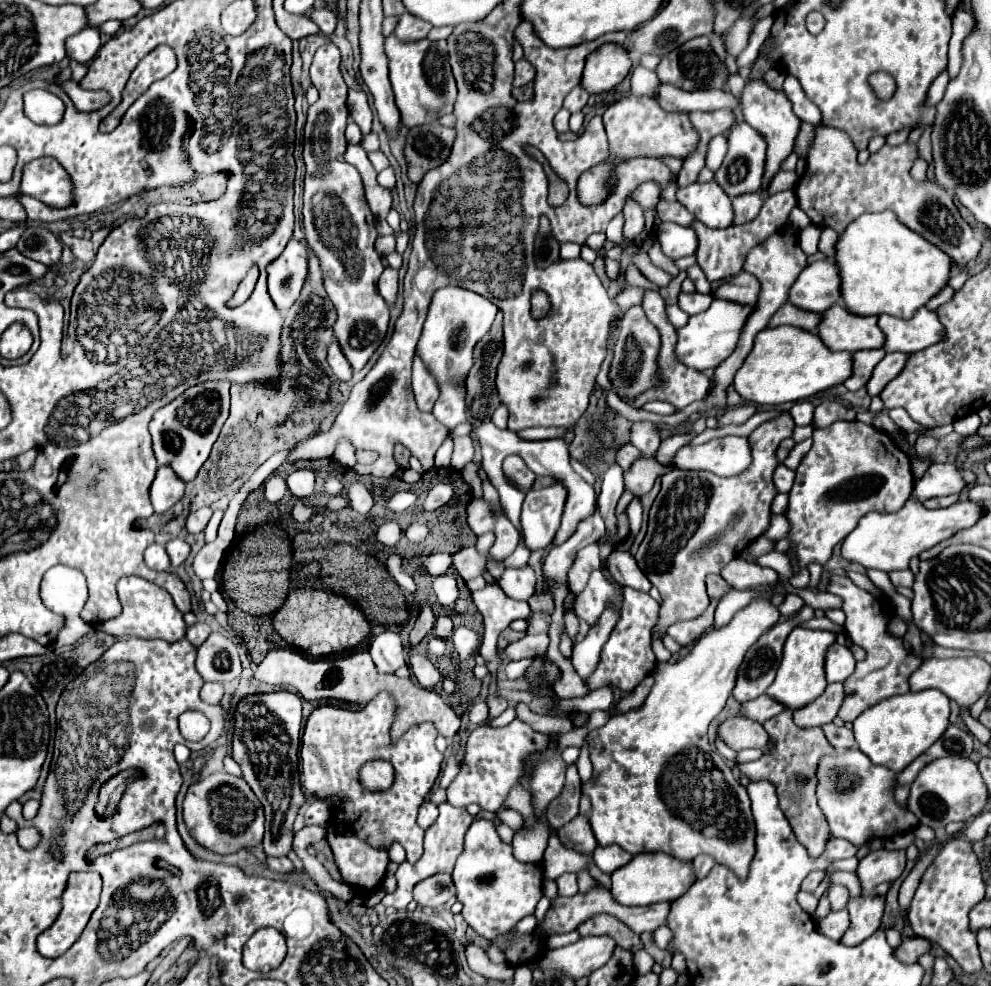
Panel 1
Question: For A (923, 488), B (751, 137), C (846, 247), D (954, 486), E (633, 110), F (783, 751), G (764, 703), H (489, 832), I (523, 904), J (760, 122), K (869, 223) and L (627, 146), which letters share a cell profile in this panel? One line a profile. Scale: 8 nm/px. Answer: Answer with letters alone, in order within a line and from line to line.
A D
B
C K
E L
F
G
H I
J

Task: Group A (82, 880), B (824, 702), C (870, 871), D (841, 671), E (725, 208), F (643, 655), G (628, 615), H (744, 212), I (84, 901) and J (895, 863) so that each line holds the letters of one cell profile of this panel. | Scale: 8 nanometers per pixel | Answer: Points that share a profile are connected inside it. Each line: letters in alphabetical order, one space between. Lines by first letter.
A I
B
C J
D
E
F G
H

